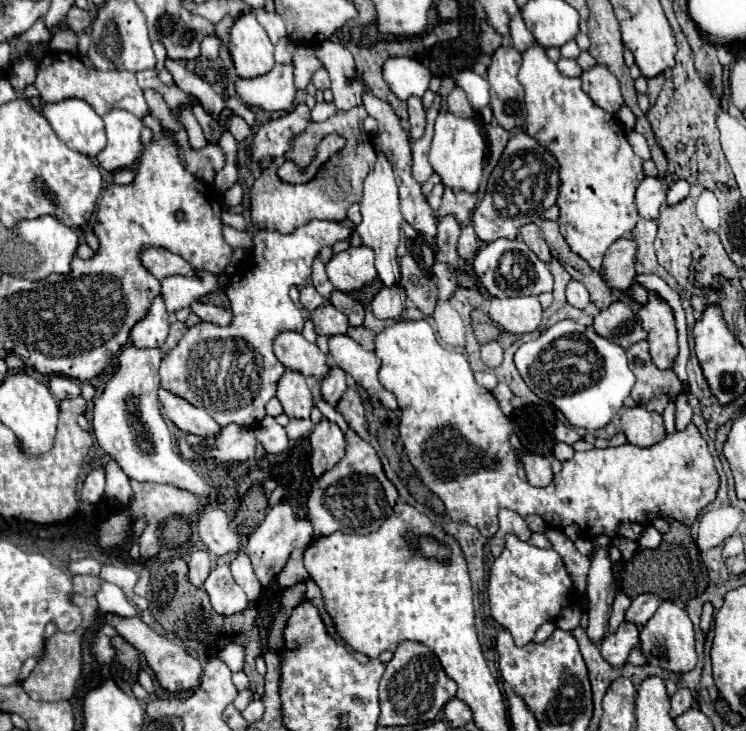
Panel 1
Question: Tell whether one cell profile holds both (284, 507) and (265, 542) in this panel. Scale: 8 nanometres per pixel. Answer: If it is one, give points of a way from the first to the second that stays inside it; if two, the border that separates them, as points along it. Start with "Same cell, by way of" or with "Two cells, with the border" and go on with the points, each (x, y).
Same cell, by way of (276, 523)

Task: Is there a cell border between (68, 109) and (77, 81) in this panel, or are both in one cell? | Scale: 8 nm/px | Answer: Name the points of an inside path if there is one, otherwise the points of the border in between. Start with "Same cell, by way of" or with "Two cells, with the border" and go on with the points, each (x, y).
Two cells, with the border (46, 104), (56, 104), (63, 100), (79, 98), (79, 100), (84, 100), (87, 104), (90, 104), (93, 110), (102, 117)

